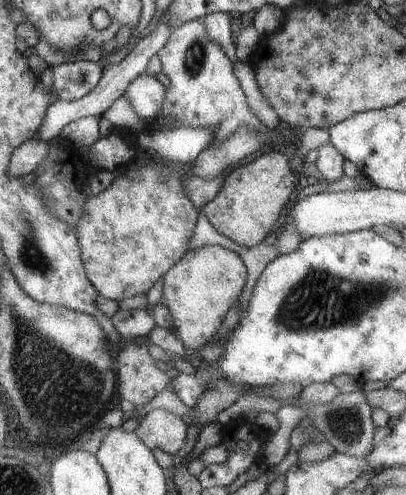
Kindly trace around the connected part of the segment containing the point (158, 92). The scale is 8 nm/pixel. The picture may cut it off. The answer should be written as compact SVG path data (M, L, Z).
M137 75L121 95L126 98L138 117L147 119L159 116L166 88L152 75Z

